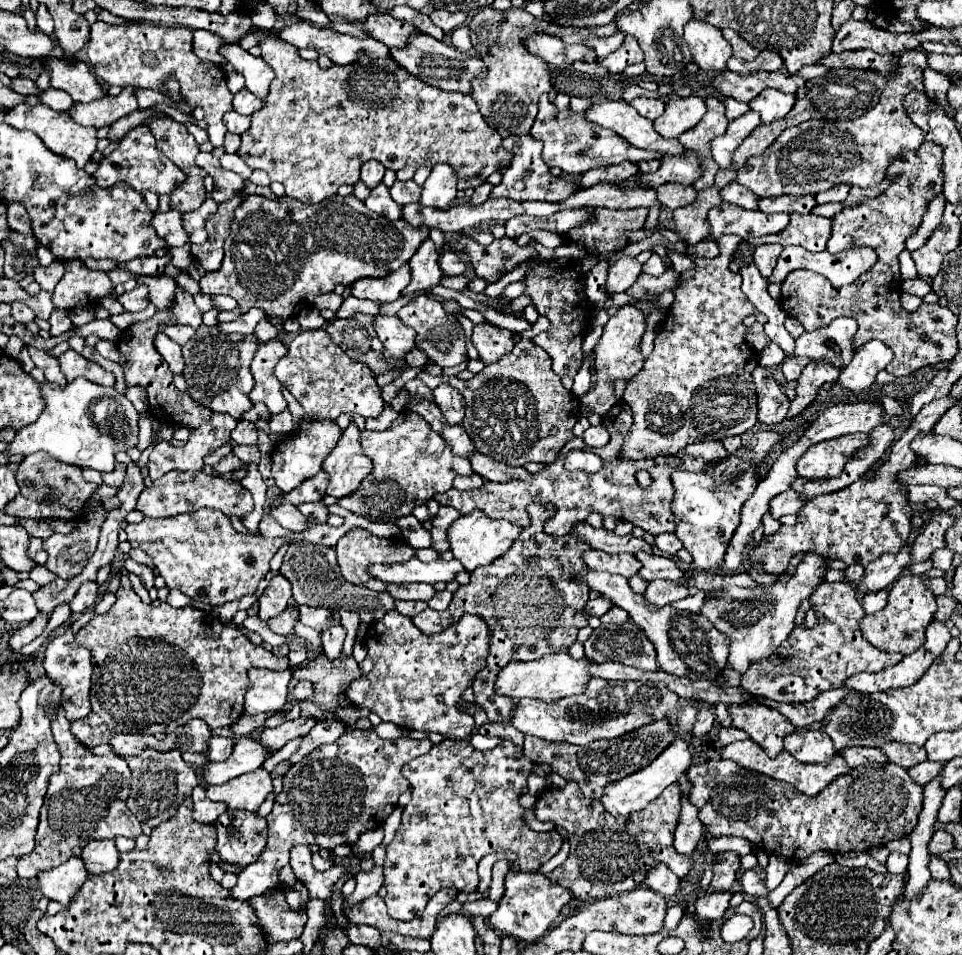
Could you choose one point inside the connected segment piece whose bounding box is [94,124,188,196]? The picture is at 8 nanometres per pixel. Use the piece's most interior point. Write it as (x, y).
(136, 162)

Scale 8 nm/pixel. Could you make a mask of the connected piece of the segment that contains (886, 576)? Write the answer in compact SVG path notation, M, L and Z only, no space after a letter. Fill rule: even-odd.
M904 544L896 554L882 554L876 560L872 560L866 566L864 572L864 580L858 586L860 594L868 594L868 592L876 592L886 588L888 584L892 584L900 572L904 570L904 566L910 562L912 558L912 546Z

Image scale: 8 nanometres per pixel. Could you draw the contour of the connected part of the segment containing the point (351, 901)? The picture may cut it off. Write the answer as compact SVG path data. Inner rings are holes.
M374 868L372 872L358 872L356 874L356 890L344 898L344 904L342 904L342 914L346 912L346 908L352 908L354 904L374 896L380 886L384 884L384 874L382 874L382 868Z

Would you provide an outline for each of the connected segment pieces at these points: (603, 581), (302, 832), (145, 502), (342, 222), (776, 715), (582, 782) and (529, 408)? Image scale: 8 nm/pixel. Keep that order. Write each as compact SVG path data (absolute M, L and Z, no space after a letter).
M586 570L586 574L582 576L580 572L574 572L572 578L576 582L584 582L588 584L590 590L600 592L602 598L610 600L612 604L620 606L622 610L626 610L630 614L630 618L646 632L646 636L652 640L654 648L656 648L656 662L658 668L674 674L674 676L684 676L692 682L696 680L716 680L716 676L724 670L726 660L728 660L728 646L730 640L726 636L722 636L722 632L714 630L714 626L706 620L706 616L698 614L690 614L690 612L682 612L676 610L672 606L654 606L648 604L644 600L644 596L634 594L628 586L628 580L624 576L618 574L610 574L610 572L596 572L596 570Z
M348 730L334 744L318 746L300 762L292 764L288 774L284 776L282 792L276 796L276 804L272 812L266 816L268 820L268 842L262 850L262 856L244 868L238 874L238 884L230 890L234 898L248 900L252 896L264 894L278 886L278 872L290 862L290 850L296 844L318 844L320 848L332 850L338 844L356 844L360 834L380 828L384 820L398 806L398 796L408 790L408 780L400 774L402 766L416 756L426 754L432 748L430 740L414 740L408 736L396 740L382 740L374 730Z
M166 472L162 478L154 480L150 488L144 488L142 494L138 496L136 508L144 512L150 518L160 518L160 516L176 516L184 512L196 512L200 508L214 508L222 510L226 516L238 516L242 518L246 512L252 512L254 501L250 492L240 486L238 482L222 480L216 476L210 476L206 472Z
M354 194L334 196L334 200L324 200L320 204L318 216L296 216L286 202L242 202L234 210L232 230L224 242L224 260L220 270L206 272L200 280L200 290L204 294L228 294L232 296L242 312L250 308L262 308L268 316L288 318L296 316L314 304L314 298L332 292L336 284L352 284L358 278L382 278L388 272L400 268L408 262L420 244L428 238L428 228L410 228L406 220L386 220L370 212L362 200Z
M730 704L728 712L732 716L732 724L744 730L760 748L770 756L778 756L782 752L784 736L794 732L794 726L782 716L776 708L764 704Z
M664 718L646 724L634 732L628 732L626 736L612 738L612 740L598 740L588 746L574 746L566 742L554 744L538 736L524 736L522 748L532 762L548 762L554 772L564 776L564 780L578 780L578 786L586 798L600 800L606 782L622 780L622 776L630 776L630 772L638 772L638 768L650 764L650 760L654 760L654 756L658 756L658 752L662 752L662 748L666 748L670 740L674 740L674 732L668 720Z
M522 338L502 360L486 366L470 380L433 376L420 372L417 377L434 390L439 384L452 384L466 400L464 430L474 442L476 450L494 456L510 466L524 466L528 462L550 464L558 452L574 438L574 424L580 418L580 400L562 386L560 378L552 372L550 356L532 340Z

